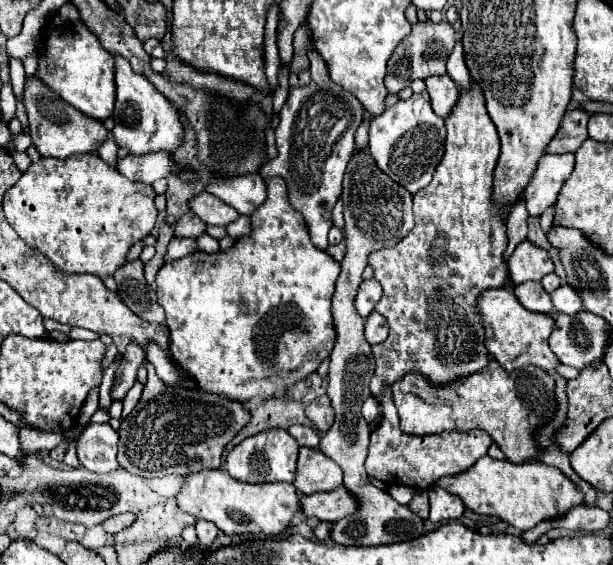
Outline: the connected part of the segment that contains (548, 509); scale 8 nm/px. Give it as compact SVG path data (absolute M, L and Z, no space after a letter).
M482 456L472 468L468 468L468 472L444 476L436 482L436 486L456 494L472 512L506 520L520 532L526 532L538 522L560 516L572 506L582 504L582 494L576 484L568 480L558 468L544 462L512 464L510 460L494 460L490 456Z

